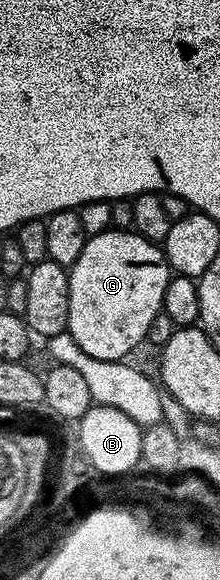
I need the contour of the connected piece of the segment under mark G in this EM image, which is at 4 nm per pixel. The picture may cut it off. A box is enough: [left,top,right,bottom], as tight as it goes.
[67,230,170,361]

